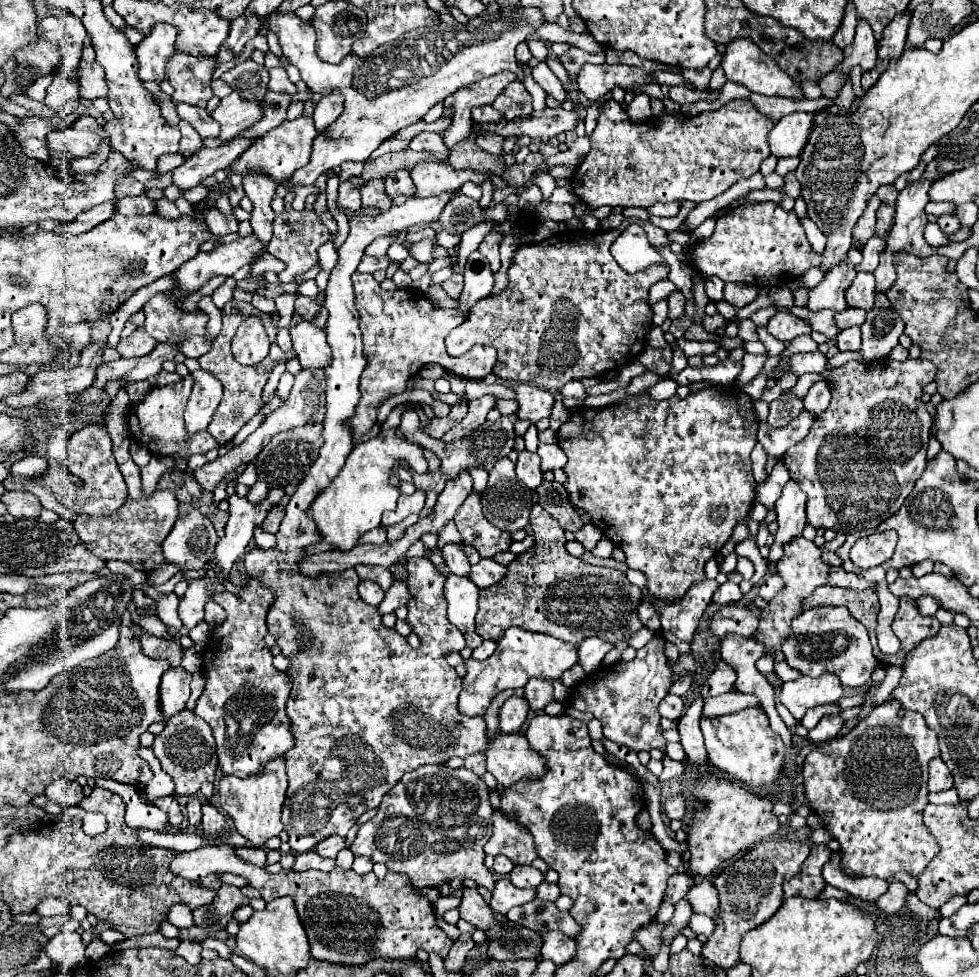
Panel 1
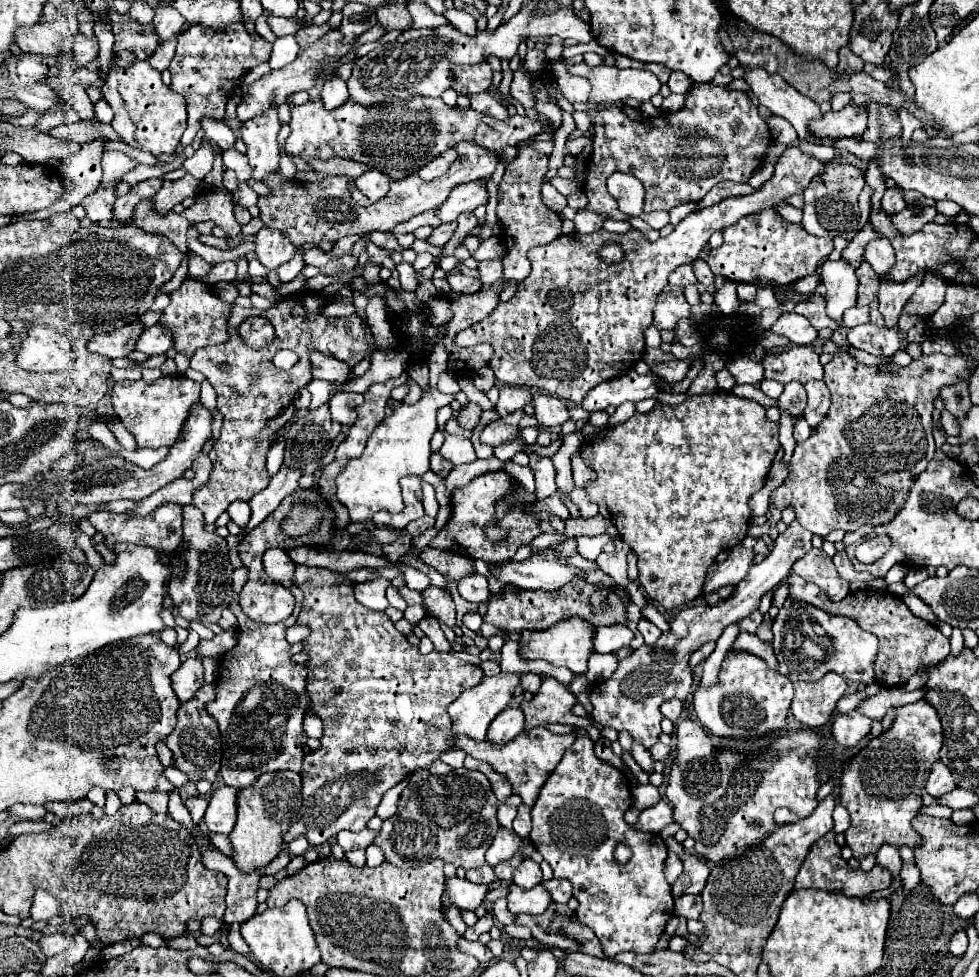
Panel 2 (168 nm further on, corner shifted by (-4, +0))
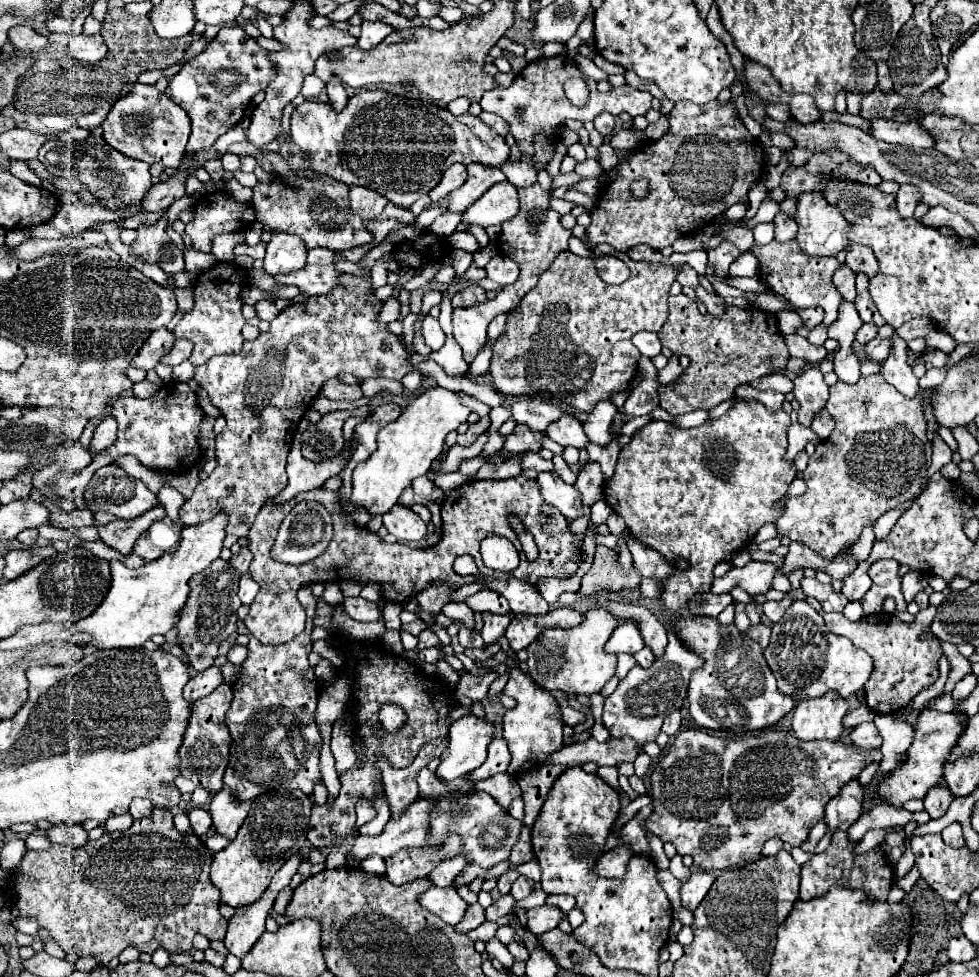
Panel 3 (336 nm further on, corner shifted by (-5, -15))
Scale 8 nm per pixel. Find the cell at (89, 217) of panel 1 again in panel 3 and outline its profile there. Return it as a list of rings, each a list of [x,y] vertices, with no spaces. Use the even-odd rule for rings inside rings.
[[[187,156],[183,160],[177,176],[171,176],[169,182],[159,182],[147,190],[145,198],[139,204],[139,210],[145,214],[147,212],[161,212],[161,210],[167,210],[175,200],[185,196],[185,178],[187,178],[185,170],[189,166],[191,164],[189,164],[189,156]]]

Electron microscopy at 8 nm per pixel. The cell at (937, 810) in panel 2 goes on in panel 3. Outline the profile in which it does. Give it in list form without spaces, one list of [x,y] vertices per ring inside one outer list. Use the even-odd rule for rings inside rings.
[[[892,827],[889,829],[873,829],[869,830],[859,842],[857,842],[854,852],[855,854],[864,854],[879,845],[891,831],[899,832],[903,830],[901,827]]]

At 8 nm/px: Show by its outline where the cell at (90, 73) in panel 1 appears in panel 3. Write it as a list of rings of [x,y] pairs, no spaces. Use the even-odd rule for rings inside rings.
[[[79,34],[69,42],[69,54],[73,58],[77,58],[79,62],[87,62],[87,64],[95,64],[101,58],[105,58],[107,54],[107,46],[101,34],[97,36],[85,36]]]

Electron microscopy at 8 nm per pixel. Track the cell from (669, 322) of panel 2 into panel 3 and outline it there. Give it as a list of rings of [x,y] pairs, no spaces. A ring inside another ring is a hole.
[[[685,294],[669,296],[669,316],[663,328],[657,332],[661,344],[671,348],[675,356],[689,356],[691,364],[683,370],[683,378],[675,384],[659,388],[661,408],[679,416],[699,408],[711,410],[723,400],[733,398],[733,390],[741,384],[749,384],[759,376],[785,368],[789,358],[783,334],[777,328],[775,316],[757,308],[727,306],[721,318],[711,314],[701,316],[697,304]],[[703,358],[703,362],[699,362]]]

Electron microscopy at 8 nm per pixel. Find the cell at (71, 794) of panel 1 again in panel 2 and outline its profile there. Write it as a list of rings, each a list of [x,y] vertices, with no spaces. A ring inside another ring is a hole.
[[[88,799],[74,801],[74,803],[50,803],[50,805],[46,805],[46,809],[56,817],[66,819],[66,817],[74,817],[74,815],[80,815],[80,813],[90,813],[92,803]]]

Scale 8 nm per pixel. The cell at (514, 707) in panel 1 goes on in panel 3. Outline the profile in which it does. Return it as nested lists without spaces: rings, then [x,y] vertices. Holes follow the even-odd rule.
[[[497,736],[497,738],[493,738],[491,744],[489,744],[487,760],[469,776],[469,780],[475,782],[475,780],[489,778],[489,776],[493,776],[493,774],[499,774],[499,772],[507,772],[509,762],[511,762],[511,752],[509,752],[507,740],[505,740],[503,736]]]

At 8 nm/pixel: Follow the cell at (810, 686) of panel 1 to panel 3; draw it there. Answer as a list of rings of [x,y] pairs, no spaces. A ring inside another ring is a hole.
[[[837,692],[801,700],[791,716],[791,728],[799,740],[839,740],[843,716],[849,704]]]

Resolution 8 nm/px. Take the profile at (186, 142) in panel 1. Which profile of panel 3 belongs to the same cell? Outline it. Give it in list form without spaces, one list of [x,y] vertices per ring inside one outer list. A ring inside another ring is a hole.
[[[221,28],[207,48],[185,62],[183,68],[169,80],[167,96],[185,108],[191,118],[191,136],[187,142],[189,152],[207,150],[229,128],[237,126],[251,104],[251,98],[275,80],[279,68],[269,60],[269,52],[247,36],[243,28]]]

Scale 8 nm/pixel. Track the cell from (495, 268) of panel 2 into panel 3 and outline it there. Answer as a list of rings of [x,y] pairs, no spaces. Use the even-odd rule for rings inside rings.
[[[497,254],[495,258],[491,258],[485,270],[487,270],[487,278],[495,280],[501,286],[513,284],[519,278],[519,266],[509,256],[503,256],[503,254]]]

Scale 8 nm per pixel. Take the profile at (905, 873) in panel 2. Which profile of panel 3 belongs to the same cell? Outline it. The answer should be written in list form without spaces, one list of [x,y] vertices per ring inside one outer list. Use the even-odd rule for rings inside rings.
[[[905,850],[903,852],[903,856],[901,856],[901,860],[897,862],[897,864],[893,864],[893,872],[895,872],[895,876],[897,878],[903,878],[903,876],[907,876],[907,872],[911,870],[914,866],[915,857],[911,850]]]

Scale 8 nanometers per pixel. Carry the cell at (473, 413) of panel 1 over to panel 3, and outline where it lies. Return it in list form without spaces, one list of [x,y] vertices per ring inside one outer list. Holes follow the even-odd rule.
[[[517,398],[509,410],[517,424],[527,424],[531,430],[537,430],[537,432],[545,432],[547,424],[551,424],[553,420],[559,420],[559,416],[567,414],[567,412],[559,410],[557,406],[537,402],[531,398]]]

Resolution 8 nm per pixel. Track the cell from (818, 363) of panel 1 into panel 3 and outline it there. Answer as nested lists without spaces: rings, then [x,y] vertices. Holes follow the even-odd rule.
[[[805,368],[801,374],[793,380],[793,396],[801,404],[799,410],[799,424],[809,426],[815,412],[819,412],[829,396],[829,388],[823,380],[823,374],[819,368]]]

